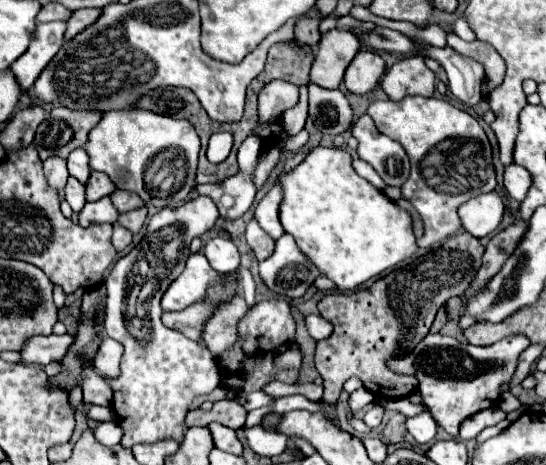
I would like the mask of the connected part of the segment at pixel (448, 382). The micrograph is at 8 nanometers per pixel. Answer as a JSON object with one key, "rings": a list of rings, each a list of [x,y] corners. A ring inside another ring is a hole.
{"rings":[[[428,334],[412,352],[394,356],[386,364],[394,372],[416,376],[424,406],[430,408],[438,426],[442,426],[450,436],[458,436],[458,428],[464,418],[498,402],[500,386],[510,382],[518,364],[518,354],[528,346],[530,342],[522,334],[508,336],[492,346],[472,346],[450,336]]]}

